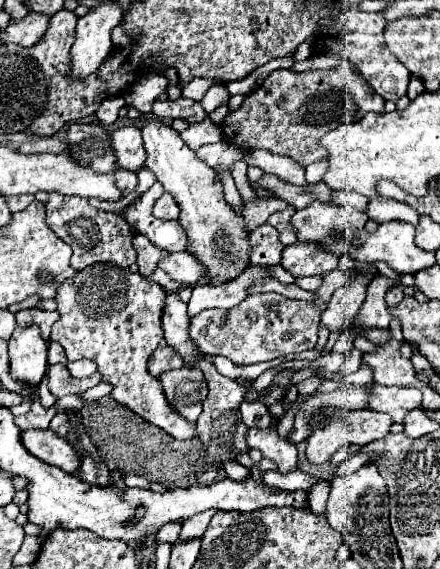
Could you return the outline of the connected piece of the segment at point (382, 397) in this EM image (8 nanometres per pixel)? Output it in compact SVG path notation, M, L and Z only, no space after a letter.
M377 385L371 395L371 411L379 413L389 413L395 423L403 423L403 417L419 407L423 401L423 395L415 387L383 387Z

